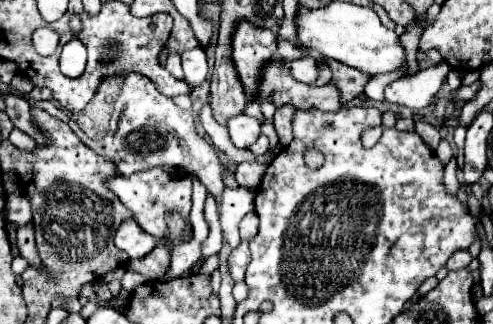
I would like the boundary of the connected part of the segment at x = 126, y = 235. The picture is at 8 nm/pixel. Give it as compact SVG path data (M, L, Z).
M128 220L128 222L122 222L122 226L118 228L114 244L122 252L126 252L130 260L140 260L156 248L158 240L152 238L150 234L144 234L144 230L140 230L140 226L134 220Z

